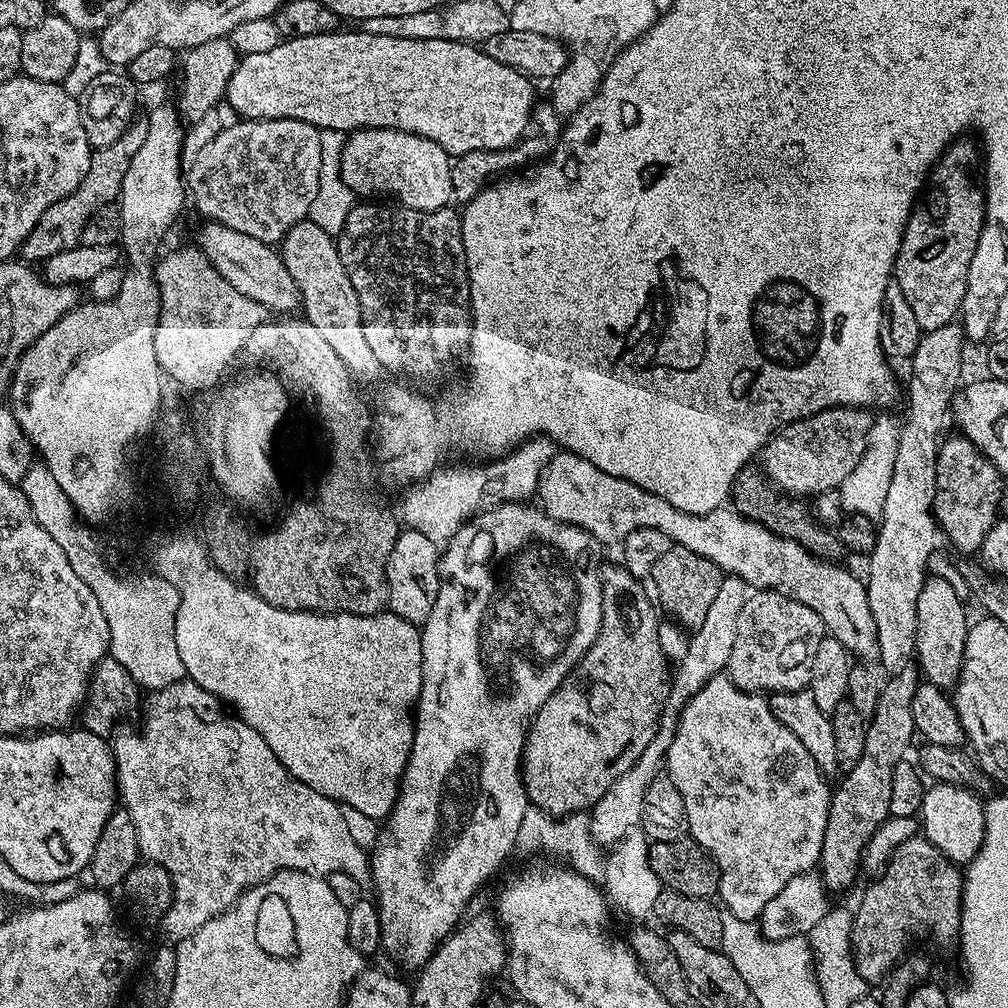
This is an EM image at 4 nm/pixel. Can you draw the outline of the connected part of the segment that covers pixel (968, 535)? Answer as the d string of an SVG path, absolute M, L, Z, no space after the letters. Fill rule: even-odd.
M955 434L949 438L941 439L940 451L936 454L936 477L934 478L934 502L932 503L932 515L936 517L939 531L960 552L979 553L982 546L982 538L990 534L990 526L998 518L1000 495L1006 487L1002 479L1002 473L962 434Z

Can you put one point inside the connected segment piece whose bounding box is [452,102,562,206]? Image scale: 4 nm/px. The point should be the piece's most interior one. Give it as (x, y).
(471, 173)

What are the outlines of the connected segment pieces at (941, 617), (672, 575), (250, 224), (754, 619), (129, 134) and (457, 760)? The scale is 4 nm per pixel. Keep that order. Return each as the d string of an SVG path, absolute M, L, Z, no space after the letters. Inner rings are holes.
M929 575L922 586L922 594L918 594L914 656L927 683L936 684L945 690L951 689L960 678L960 669L964 666L966 638L970 627L968 612L964 609L959 594L956 593L956 586L951 580Z
M673 546L654 562L650 583L656 587L655 599L660 599L659 607L669 612L671 619L684 630L695 630L702 626L706 614L710 611L710 605L718 595L718 586L722 579L722 573L710 558L702 558L702 554L694 554L694 550L686 550Z
M298 119L240 120L236 123L238 124L229 123L225 125L220 134L205 144L198 152L198 155L196 155L196 158L186 170L187 187L191 197L193 194L194 202L199 212L204 216L203 219L211 223L230 226L232 230L239 230L242 234L249 234L250 237L258 238L260 241L266 241L271 244L279 243L293 225L307 217L310 204L312 204L316 192L318 192L322 144L319 138L320 130L314 127L312 123L300 122Z
M753 591L744 601L742 614L738 614L726 675L744 692L771 694L807 689L814 650L818 650L818 642L825 635L822 618L818 618L810 606L802 606L802 602L781 592Z
M133 119L128 129L114 142L110 142L110 146L93 151L86 178L82 178L80 185L69 196L54 202L54 206L50 206L50 210L38 218L38 226L34 226L34 230L20 245L19 255L25 261L43 262L62 250L70 250L81 244L82 230L86 230L86 222L90 222L92 215L102 206L119 201L122 178L126 178L126 166L130 166L130 158L138 154L142 142L146 142L147 129L147 119Z
M528 502L497 504L495 508L477 512L455 532L450 542L443 545L440 552L438 598L434 598L434 610L430 610L430 618L422 625L420 633L422 690L420 697L416 699L412 749L408 765L404 767L404 773L400 778L400 793L396 795L396 805L383 821L376 837L376 845L370 849L371 887L376 888L374 903L382 926L380 947L385 953L388 951L404 968L413 970L423 968L424 963L435 954L437 948L456 931L465 915L464 907L475 898L476 891L503 866L504 859L513 854L518 826L529 806L528 791L525 790L522 779L522 757L530 725L536 719L536 711L560 689L560 685L568 679L572 669L587 654L600 632L602 590L598 567L601 560L596 553L598 541L590 534L586 534L586 530L570 526L566 522L558 522L539 507L531 508L532 506Z

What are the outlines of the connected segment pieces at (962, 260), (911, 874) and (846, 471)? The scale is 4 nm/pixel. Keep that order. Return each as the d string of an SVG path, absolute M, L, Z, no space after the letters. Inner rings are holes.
M968 138L953 140L933 164L922 195L912 205L912 213L904 227L896 255L894 278L918 321L921 333L933 332L938 330L938 326L953 323L957 319L963 306L963 295L966 294L970 258L974 250L978 250L978 238L984 225L984 186L980 173L982 152L975 139L964 139Z
M923 834L914 835L902 842L902 846L894 850L887 866L873 880L876 881L861 894L860 905L852 912L854 966L870 986L879 985L901 959L900 932L917 928L920 932L932 932L932 940L936 944L955 945L960 930L960 899L964 897L961 869L951 860L947 860Z
M867 407L863 408L827 408L821 412L815 412L812 416L807 416L801 420L795 420L793 424L788 424L780 429L762 449L764 464L762 471L769 481L781 493L793 498L814 498L819 492L835 492L842 482L858 466L862 454L868 445L868 435L874 419L873 413Z

